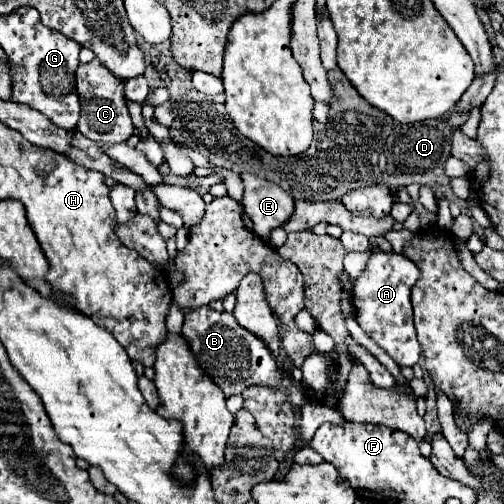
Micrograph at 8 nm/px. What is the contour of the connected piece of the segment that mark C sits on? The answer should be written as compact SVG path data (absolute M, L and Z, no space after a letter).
M92 60L90 64L80 64L76 68L76 92L82 104L78 130L100 146L112 146L112 144L126 142L134 134L134 126L132 126L130 114L126 108L122 84L124 82L114 78L110 70L104 68L98 60Z

